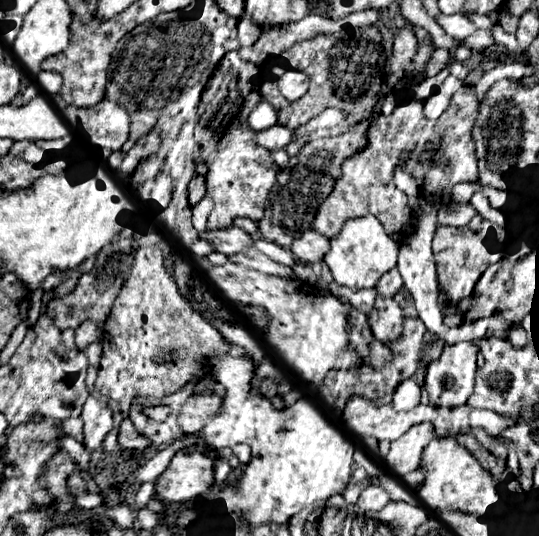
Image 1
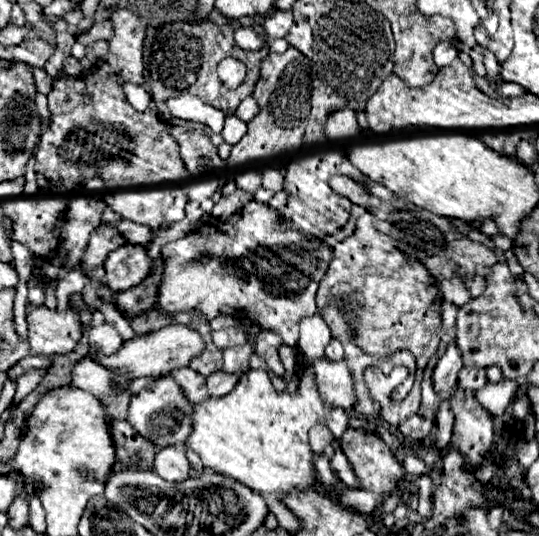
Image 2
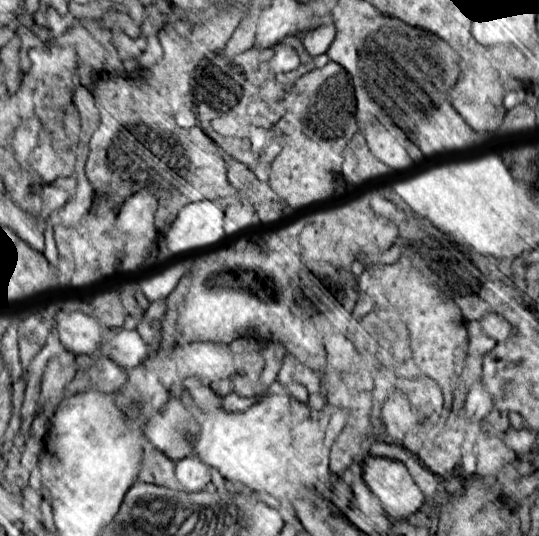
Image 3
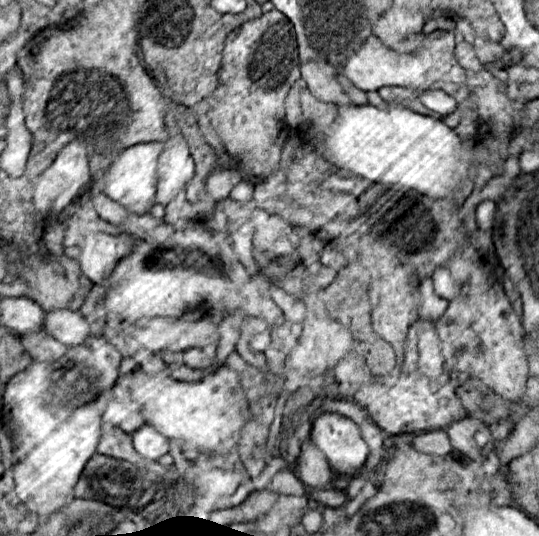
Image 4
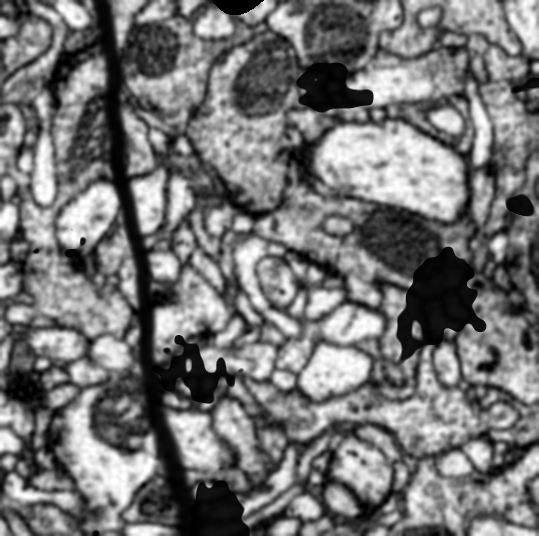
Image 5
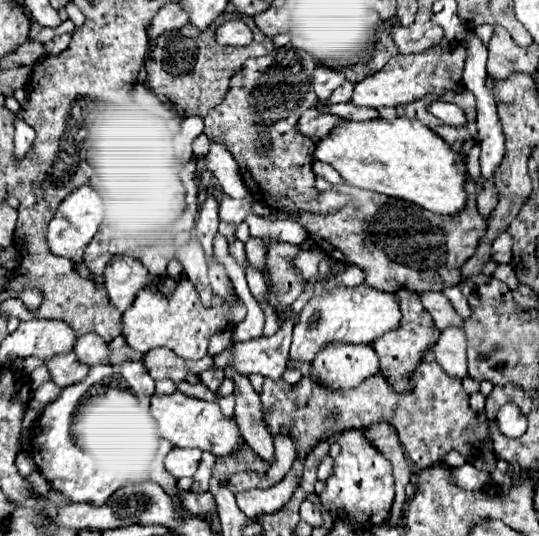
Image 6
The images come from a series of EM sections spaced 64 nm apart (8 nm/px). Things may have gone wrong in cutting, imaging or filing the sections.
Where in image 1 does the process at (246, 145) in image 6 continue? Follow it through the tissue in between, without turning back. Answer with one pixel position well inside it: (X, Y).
(237, 176)

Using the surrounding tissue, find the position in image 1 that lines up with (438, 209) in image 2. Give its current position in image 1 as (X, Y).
(94, 245)

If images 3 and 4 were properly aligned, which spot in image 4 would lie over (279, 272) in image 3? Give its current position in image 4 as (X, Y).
(227, 251)

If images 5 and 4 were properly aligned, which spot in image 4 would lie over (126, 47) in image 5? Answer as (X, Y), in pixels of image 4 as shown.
(146, 17)

